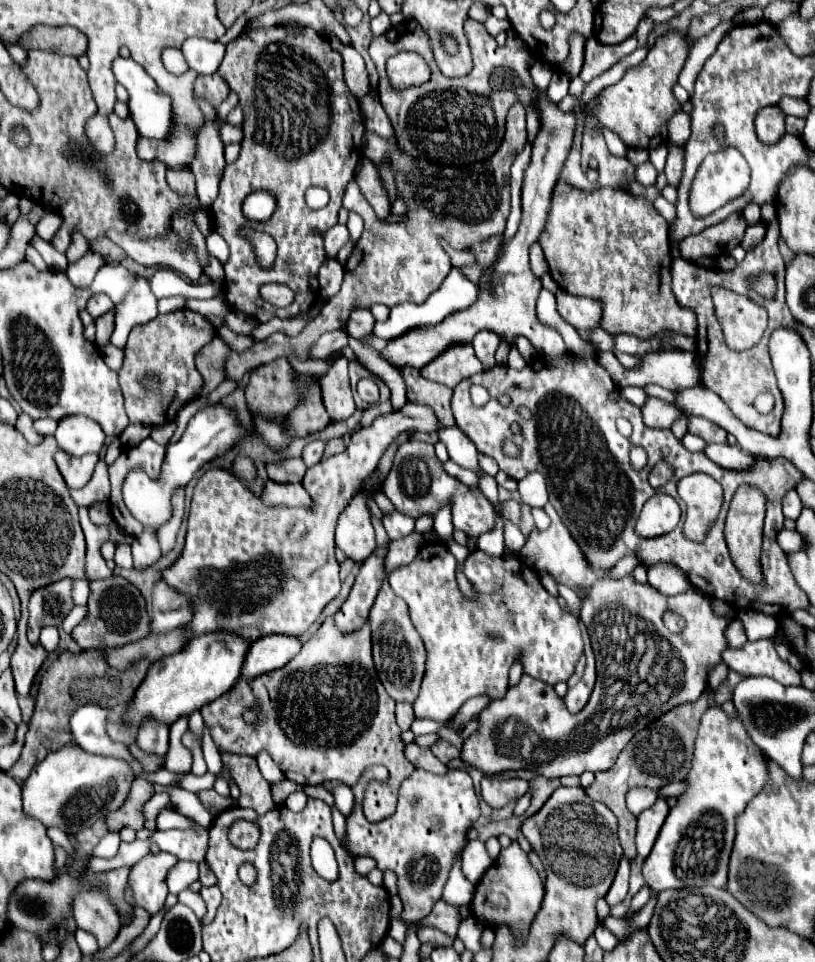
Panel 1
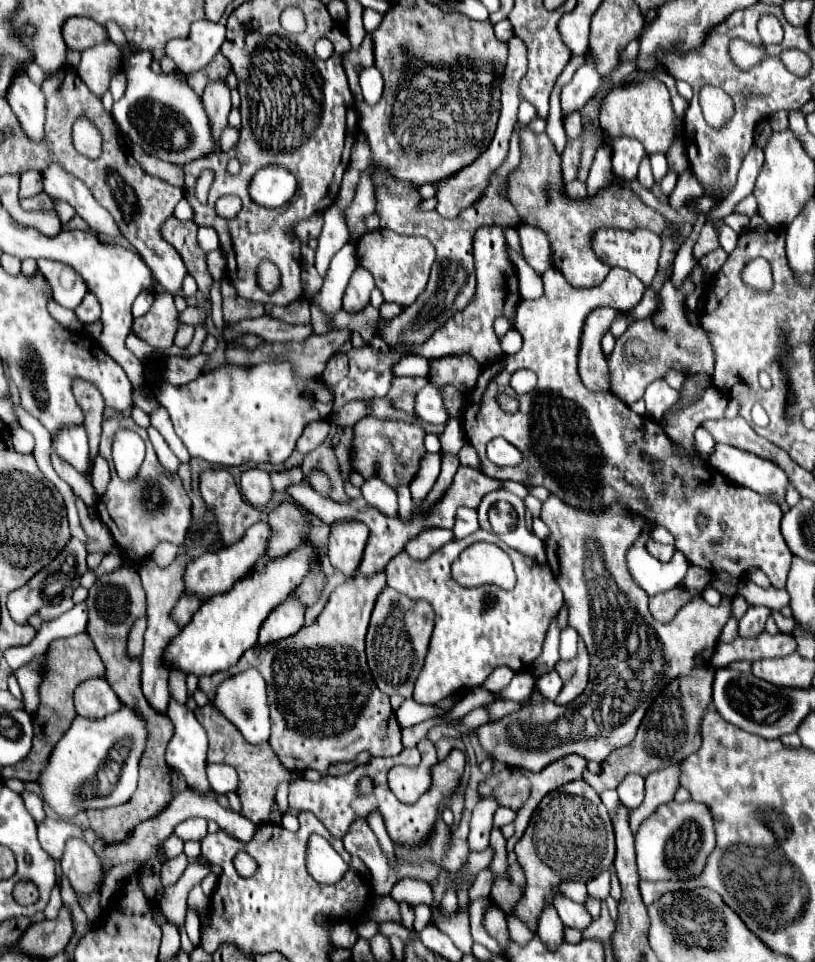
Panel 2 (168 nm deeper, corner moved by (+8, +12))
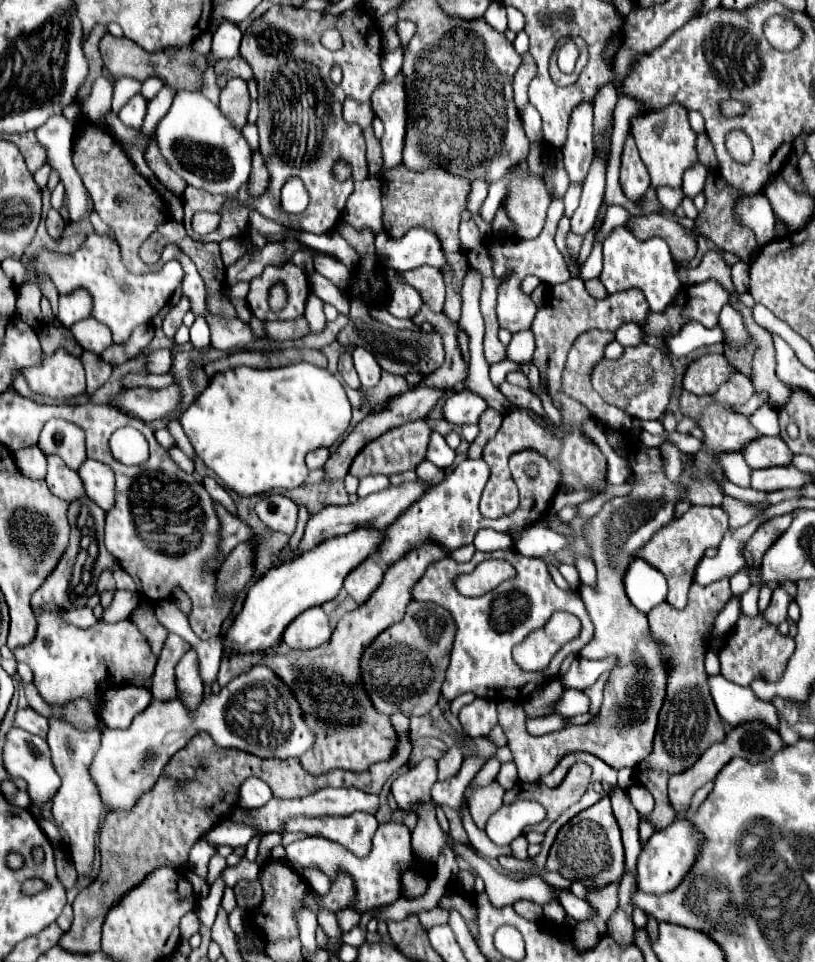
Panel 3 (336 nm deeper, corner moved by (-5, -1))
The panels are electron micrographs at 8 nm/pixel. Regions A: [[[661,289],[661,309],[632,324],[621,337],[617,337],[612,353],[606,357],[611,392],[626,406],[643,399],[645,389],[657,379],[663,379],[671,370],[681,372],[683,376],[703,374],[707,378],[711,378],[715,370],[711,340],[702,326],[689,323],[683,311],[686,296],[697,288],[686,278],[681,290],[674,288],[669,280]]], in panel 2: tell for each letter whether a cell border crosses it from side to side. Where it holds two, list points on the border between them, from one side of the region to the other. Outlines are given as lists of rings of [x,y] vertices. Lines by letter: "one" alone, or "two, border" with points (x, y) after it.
A: one

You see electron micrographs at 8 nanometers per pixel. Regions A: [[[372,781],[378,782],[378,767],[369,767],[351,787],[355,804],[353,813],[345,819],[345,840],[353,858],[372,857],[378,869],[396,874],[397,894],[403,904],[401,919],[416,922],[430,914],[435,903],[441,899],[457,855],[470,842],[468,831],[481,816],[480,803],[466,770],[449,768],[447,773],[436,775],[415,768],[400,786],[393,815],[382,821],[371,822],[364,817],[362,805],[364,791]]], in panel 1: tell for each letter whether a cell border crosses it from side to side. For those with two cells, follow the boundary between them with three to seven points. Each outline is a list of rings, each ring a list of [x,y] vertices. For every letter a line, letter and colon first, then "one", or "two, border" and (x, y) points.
A: one

